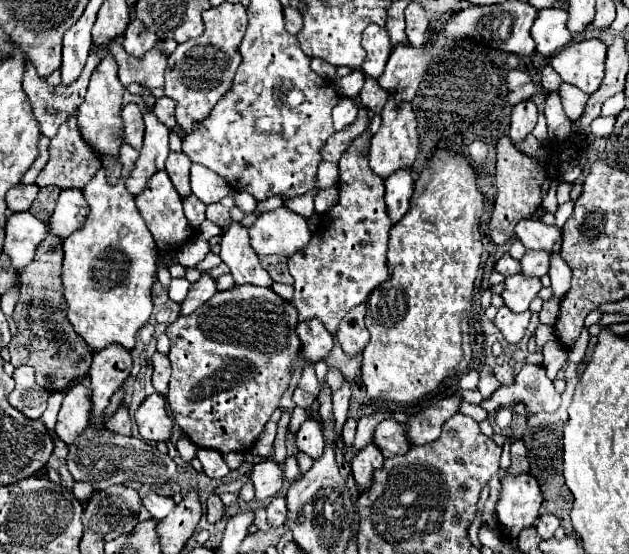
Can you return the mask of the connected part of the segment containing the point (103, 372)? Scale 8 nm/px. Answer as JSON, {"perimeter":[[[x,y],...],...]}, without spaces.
{"perimeter":[[[108,345],[98,351],[92,359],[90,381],[92,381],[92,419],[96,423],[104,423],[102,411],[106,409],[112,393],[122,385],[122,381],[130,375],[132,369],[132,351],[122,345]]]}

